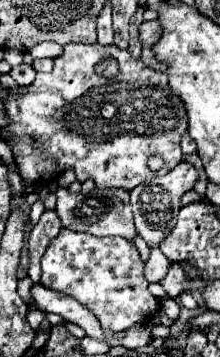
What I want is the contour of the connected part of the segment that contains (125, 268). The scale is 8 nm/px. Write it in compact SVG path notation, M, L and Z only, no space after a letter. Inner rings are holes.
M61 228L41 258L41 284L49 290L77 298L99 318L101 326L113 332L127 330L137 322L151 320L159 310L159 300L151 296L143 276L143 260L125 238L97 238L85 232Z

